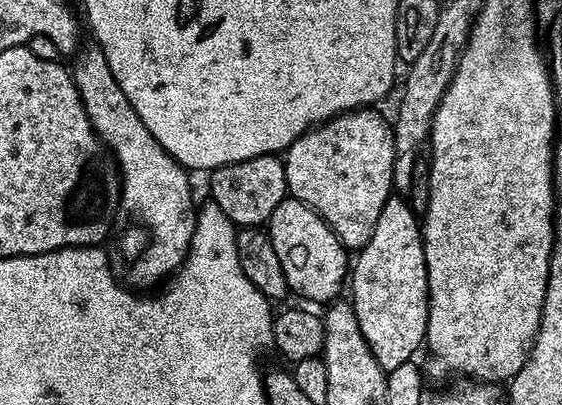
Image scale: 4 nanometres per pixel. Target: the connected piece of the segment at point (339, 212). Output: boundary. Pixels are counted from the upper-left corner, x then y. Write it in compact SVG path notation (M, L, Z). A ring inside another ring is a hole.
M363 108L360 110L350 110L346 114L336 114L329 122L324 122L320 126L313 127L300 135L286 151L284 151L284 161L286 164L286 189L289 197L300 200L308 208L312 208L326 223L332 228L332 232L336 232L336 236L346 247L347 251L357 252L361 250L364 244L368 244L368 240L372 236L372 228L376 228L376 220L380 217L380 211L383 210L384 204L392 196L394 190L394 177L392 176L392 168L394 167L394 132L389 121L386 122L377 114L377 109Z

